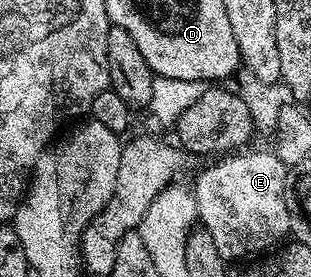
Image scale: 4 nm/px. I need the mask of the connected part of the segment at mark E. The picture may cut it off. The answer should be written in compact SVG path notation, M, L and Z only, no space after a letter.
M252 150L233 152L220 160L210 161L213 163L191 186L200 225L211 232L215 248L219 248L219 256L227 260L245 260L250 256L264 255L284 243L291 234L285 199L287 167L275 152L269 151L268 154L265 150Z

